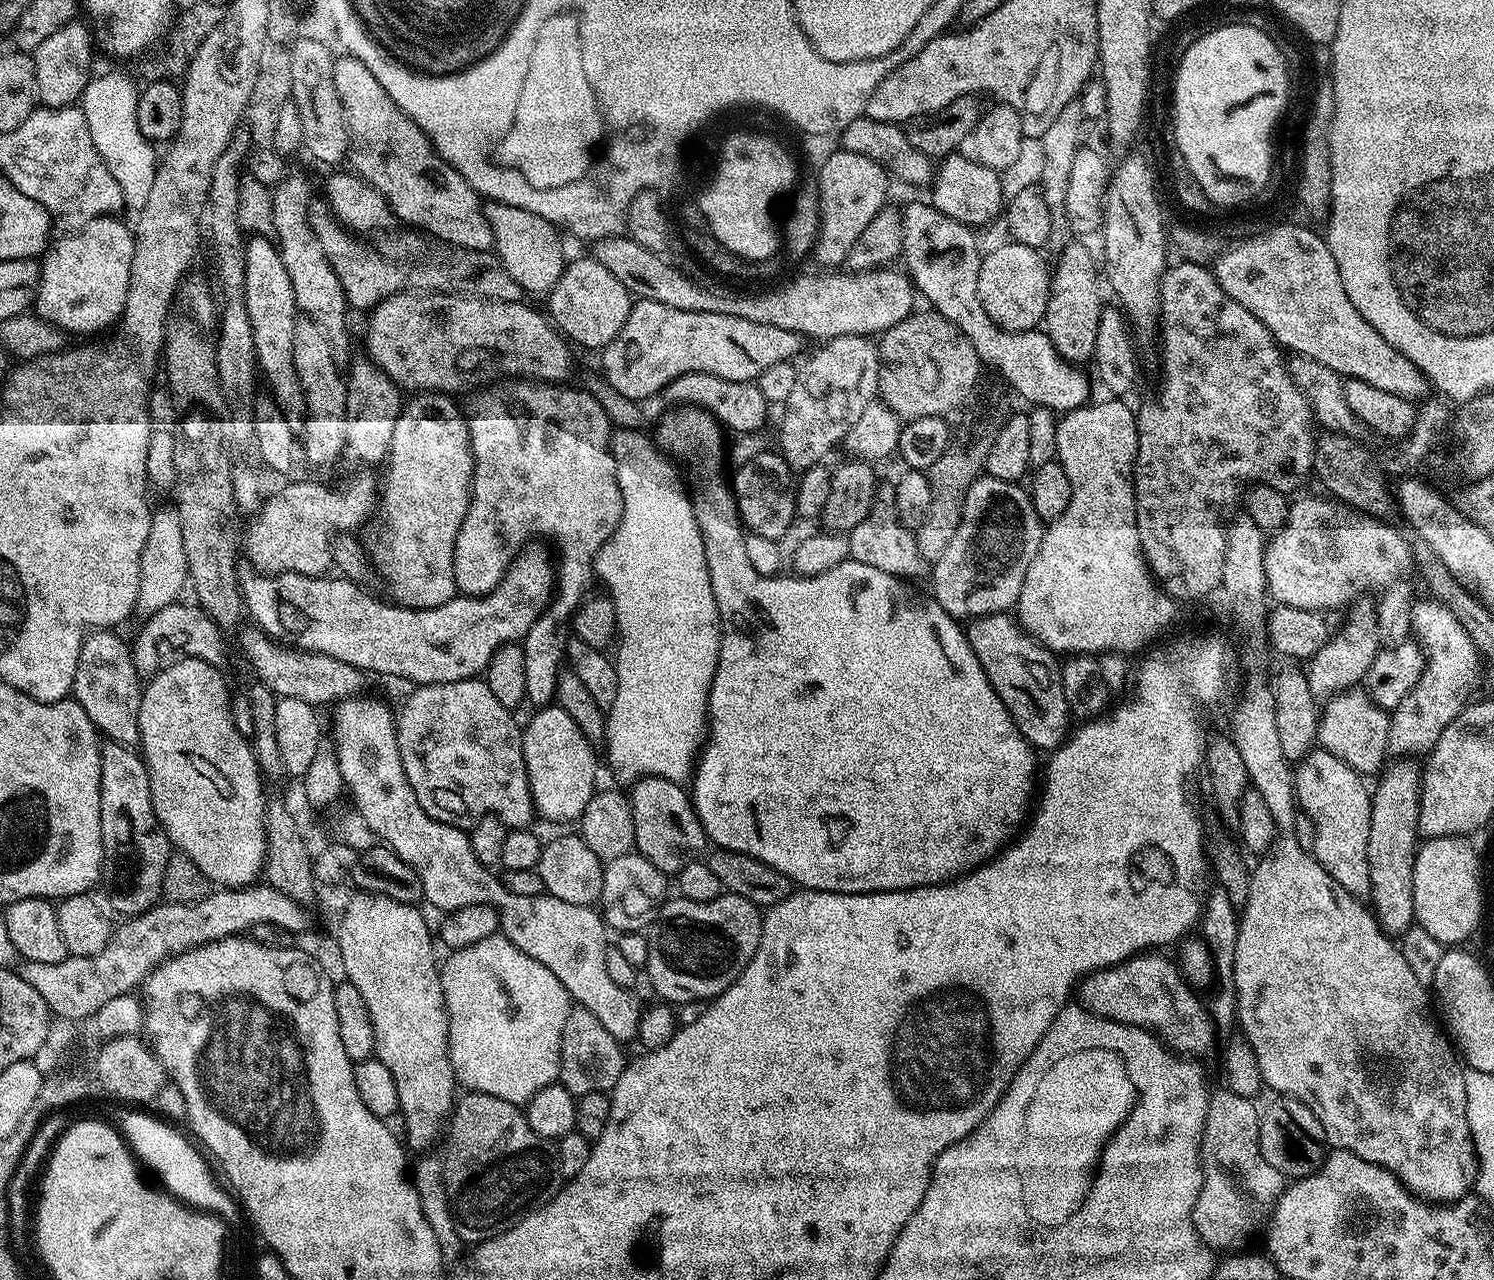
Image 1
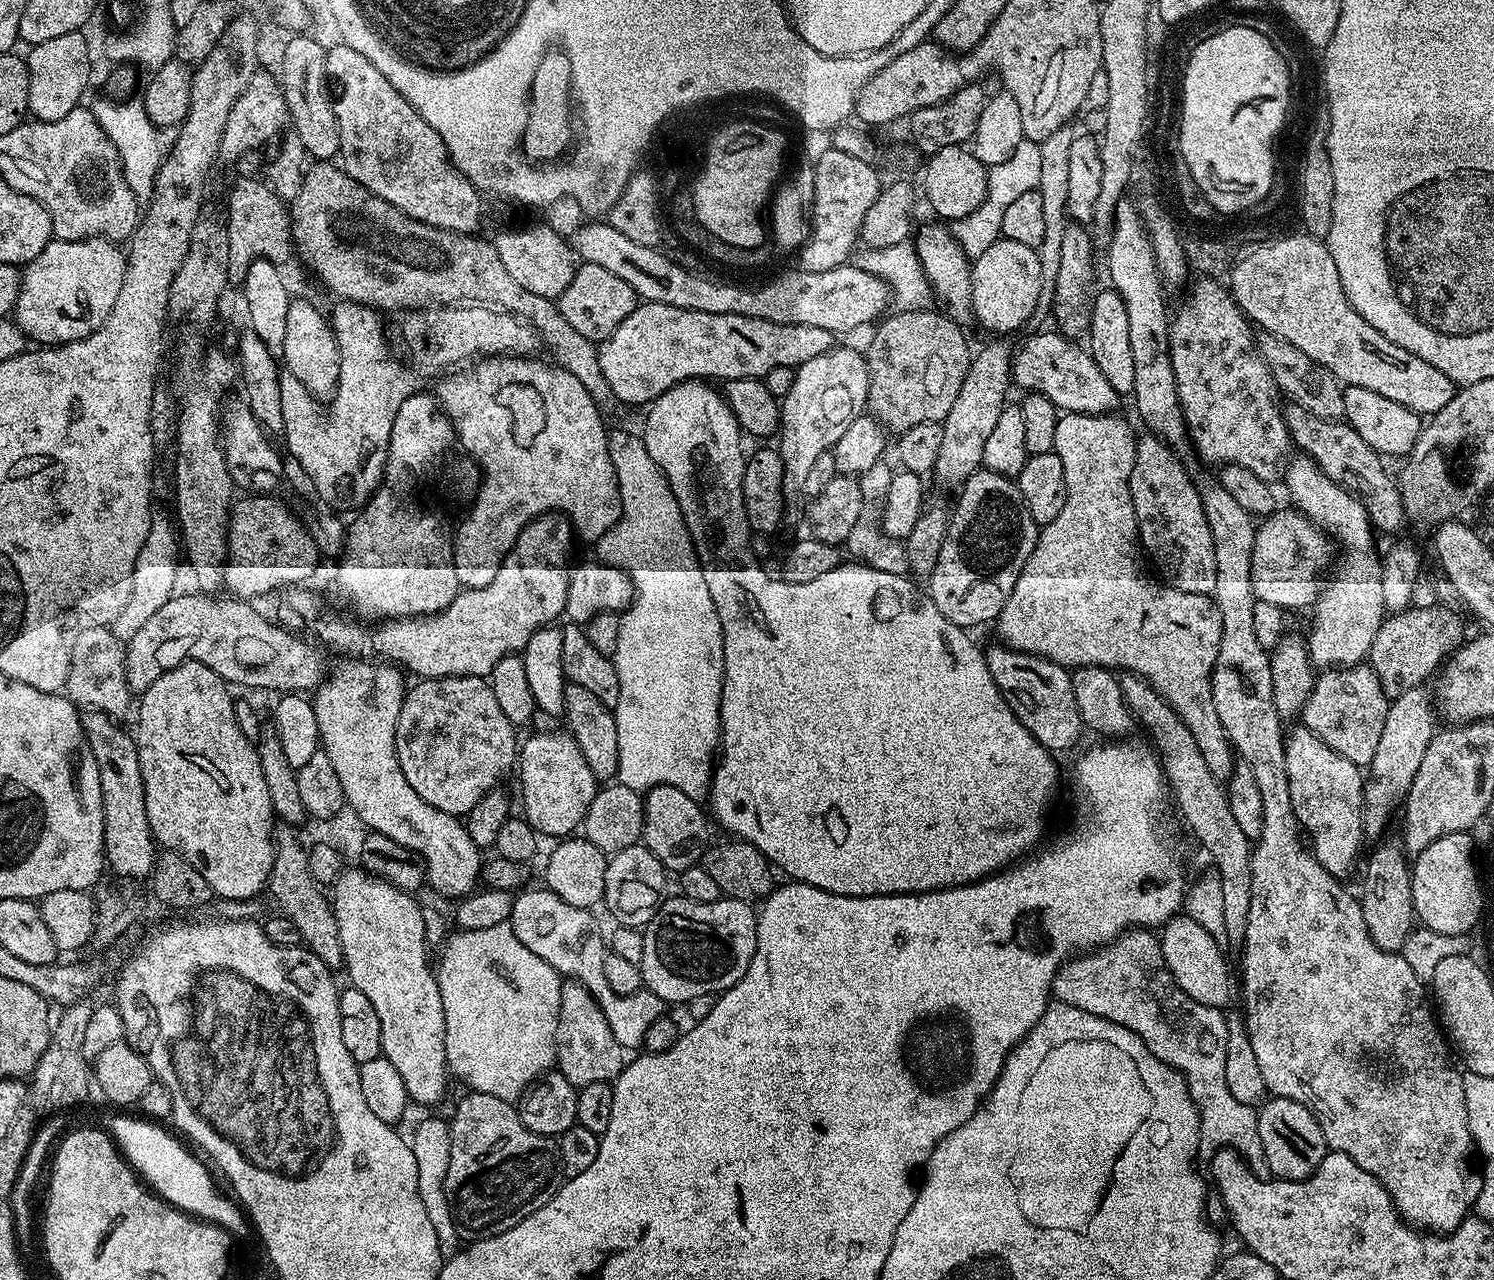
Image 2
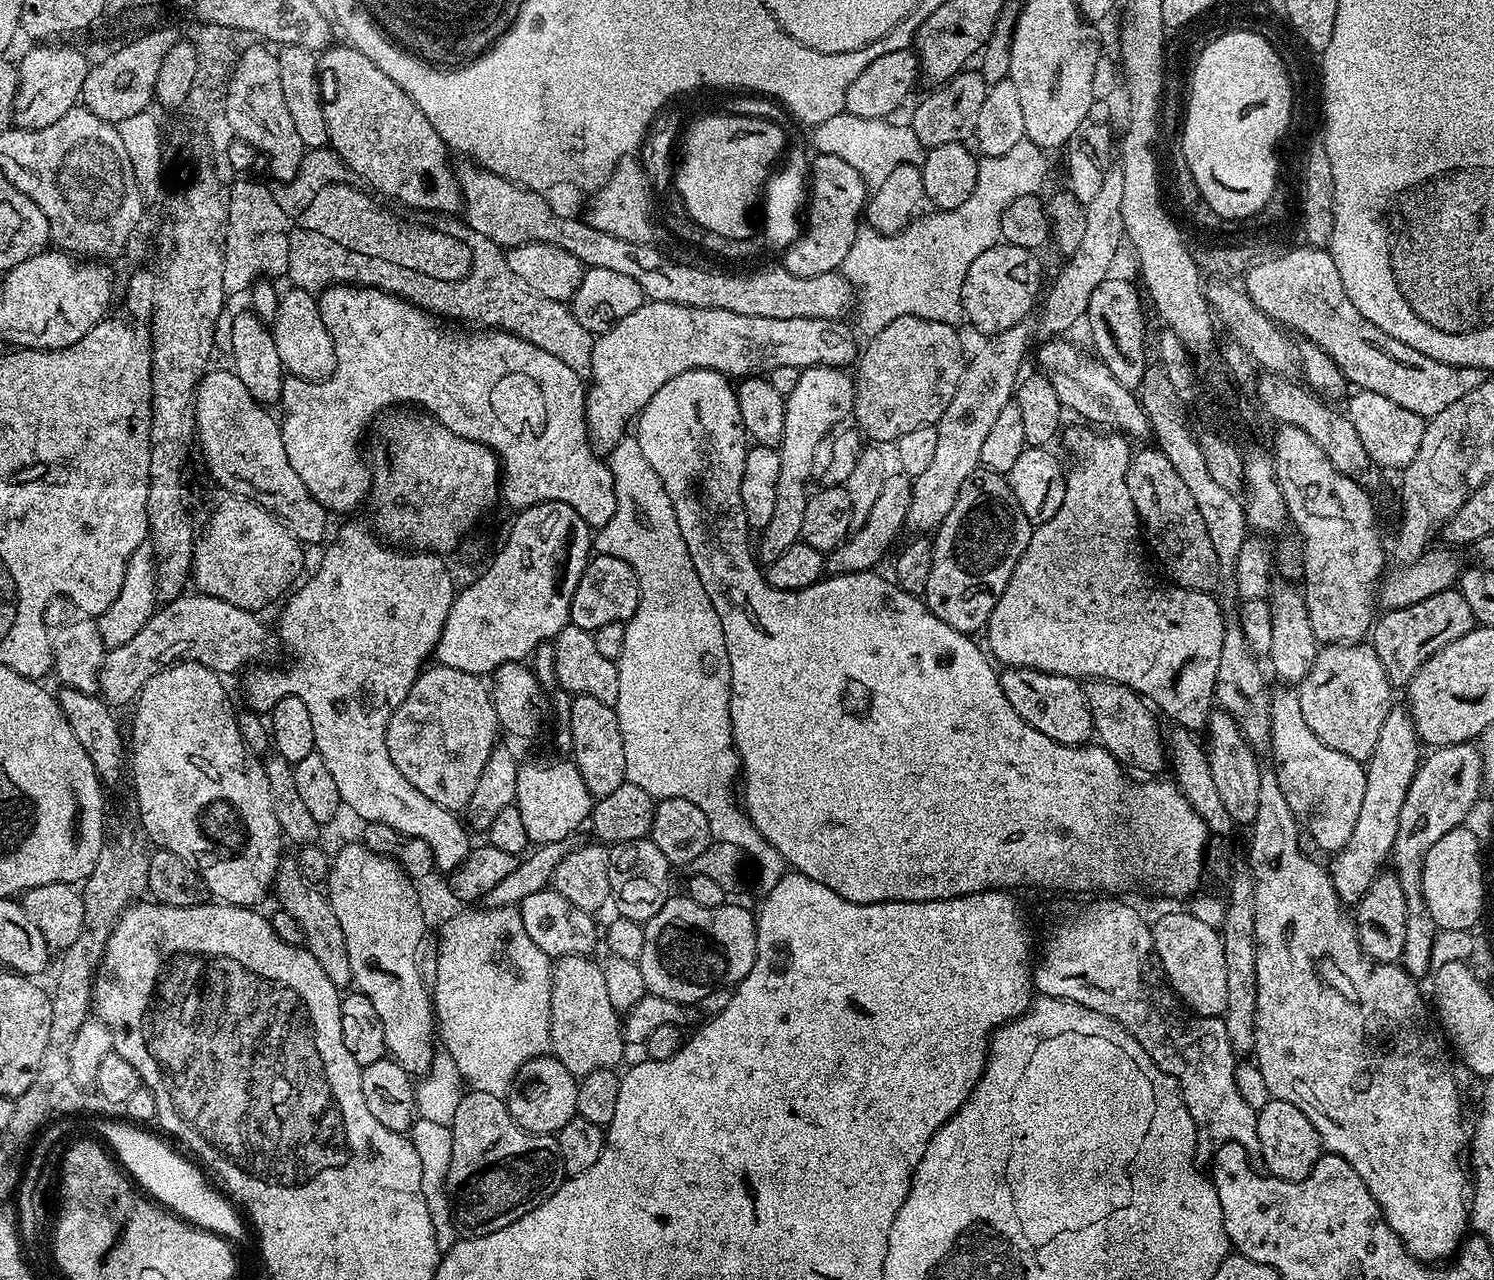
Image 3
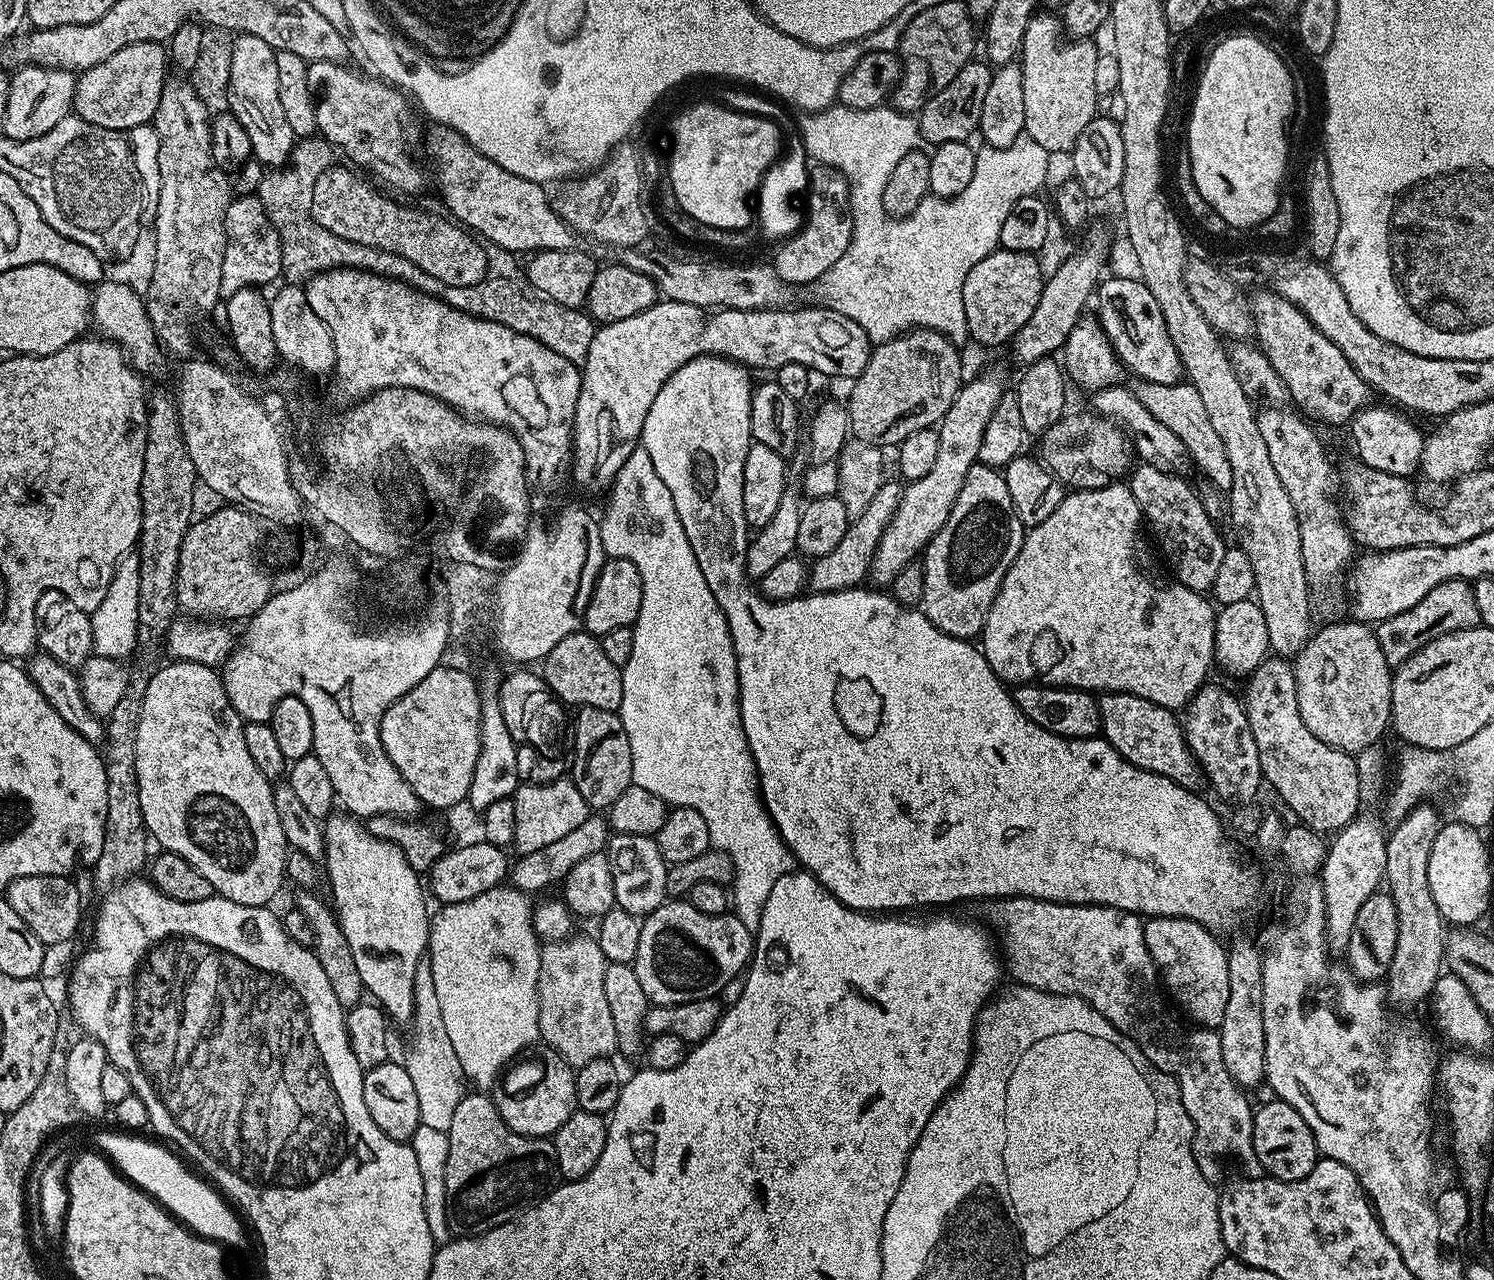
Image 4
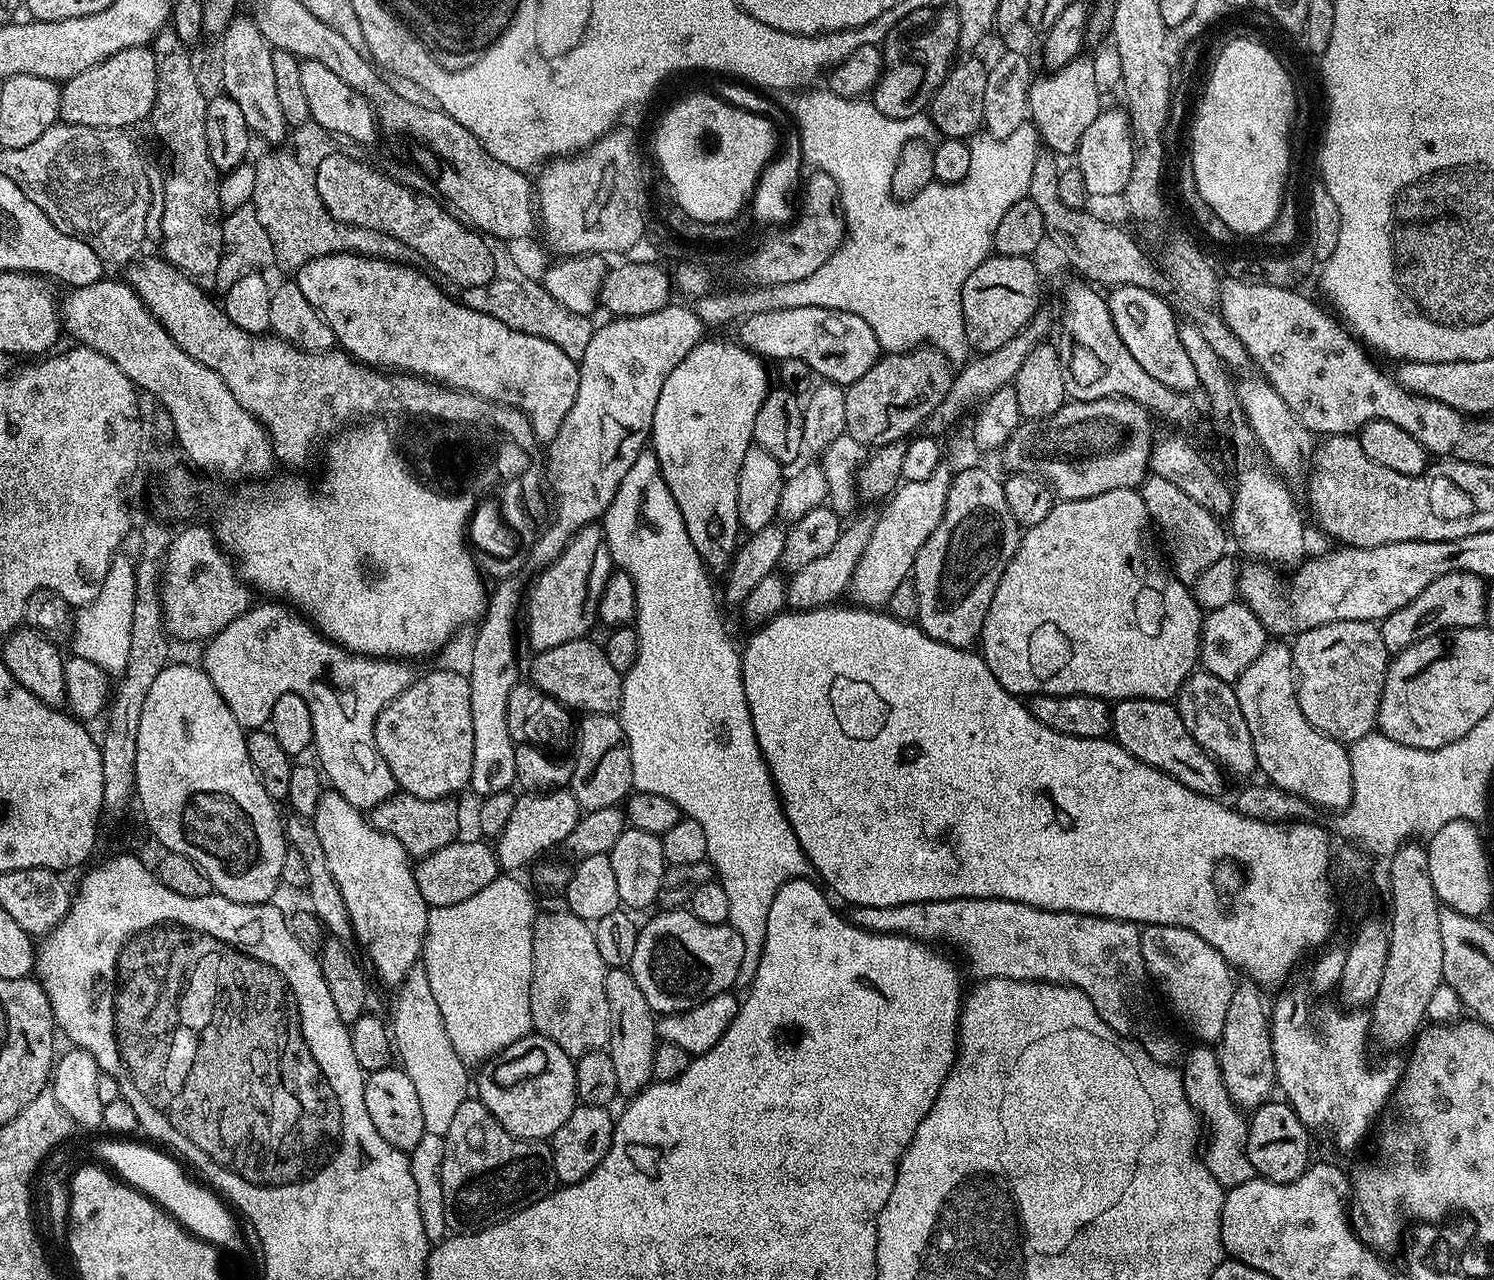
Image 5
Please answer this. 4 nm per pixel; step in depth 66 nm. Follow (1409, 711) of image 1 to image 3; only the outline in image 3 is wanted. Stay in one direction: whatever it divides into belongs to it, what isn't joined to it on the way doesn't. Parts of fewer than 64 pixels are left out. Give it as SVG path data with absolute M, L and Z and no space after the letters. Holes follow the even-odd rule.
M1394 706L1386 714L1386 722L1382 722L1382 731L1378 733L1378 746L1374 746L1374 754L1366 761L1366 794L1362 798L1362 810L1358 810L1358 822L1354 822L1354 832L1350 834L1346 846L1338 849L1331 857L1332 885L1341 904L1356 905L1362 898L1362 894L1370 890L1370 882L1374 882L1374 878L1385 871L1392 854L1394 837L1398 834L1398 814L1402 814L1402 802L1406 802L1406 790L1417 768L1420 767L1421 759L1422 745L1411 716L1403 707Z

